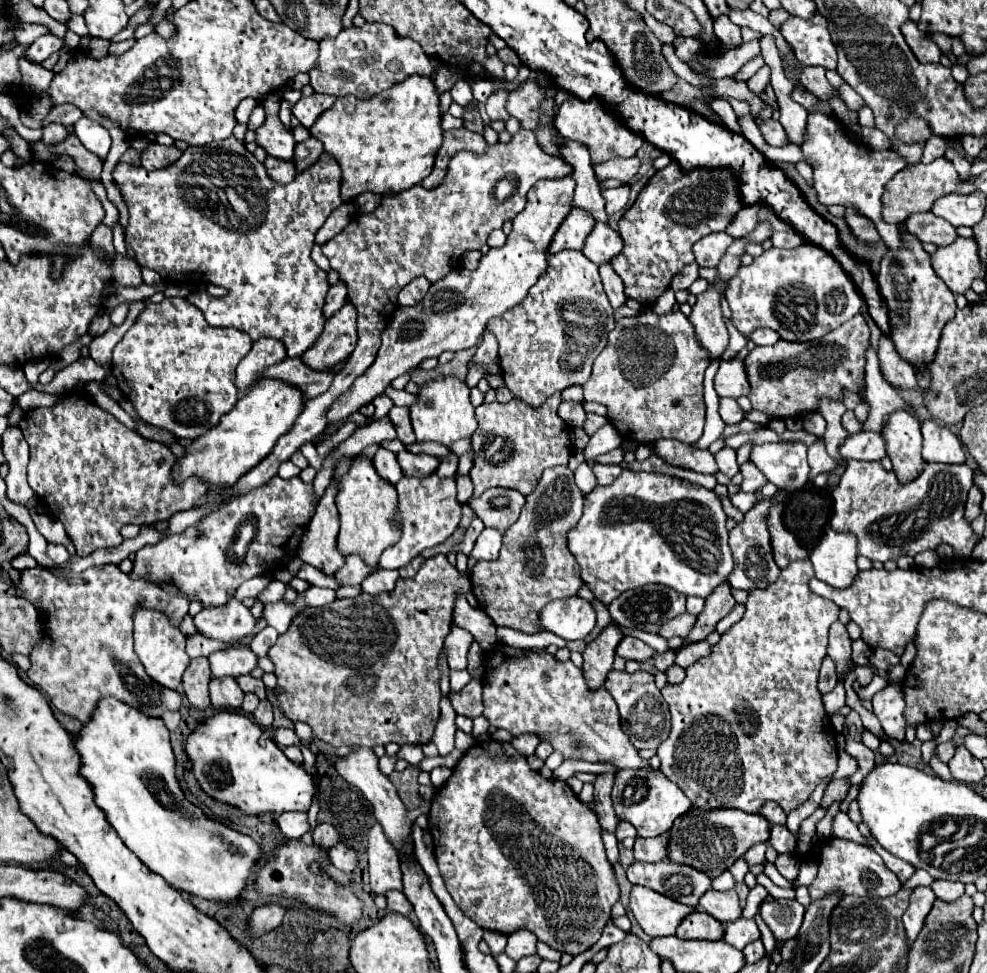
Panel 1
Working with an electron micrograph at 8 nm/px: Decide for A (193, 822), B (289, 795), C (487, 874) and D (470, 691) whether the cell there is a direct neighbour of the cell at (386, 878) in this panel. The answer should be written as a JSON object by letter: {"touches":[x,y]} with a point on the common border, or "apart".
{"A":"apart","B":"apart","C":"apart","D":"apart"}

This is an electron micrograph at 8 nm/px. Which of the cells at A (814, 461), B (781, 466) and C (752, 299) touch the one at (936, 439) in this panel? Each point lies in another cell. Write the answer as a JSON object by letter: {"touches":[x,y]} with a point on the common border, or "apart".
{"A":"apart","B":"apart","C":"apart"}

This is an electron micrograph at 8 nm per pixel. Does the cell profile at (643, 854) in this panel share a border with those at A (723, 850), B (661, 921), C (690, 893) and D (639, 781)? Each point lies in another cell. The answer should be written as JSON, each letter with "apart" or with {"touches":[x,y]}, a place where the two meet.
{"A":{"touches":[668,844]},"B":"apart","C":{"touches":[650,862]},"D":{"touches":[652,837]}}

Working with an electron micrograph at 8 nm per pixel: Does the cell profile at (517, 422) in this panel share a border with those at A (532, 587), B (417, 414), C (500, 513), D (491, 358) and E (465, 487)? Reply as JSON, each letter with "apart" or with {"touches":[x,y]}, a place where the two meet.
{"A":{"touches":[541,475]},"B":{"touches":[477,423]},"C":{"touches":[500,487]},"D":"apart","E":{"touches":[472,484]}}

